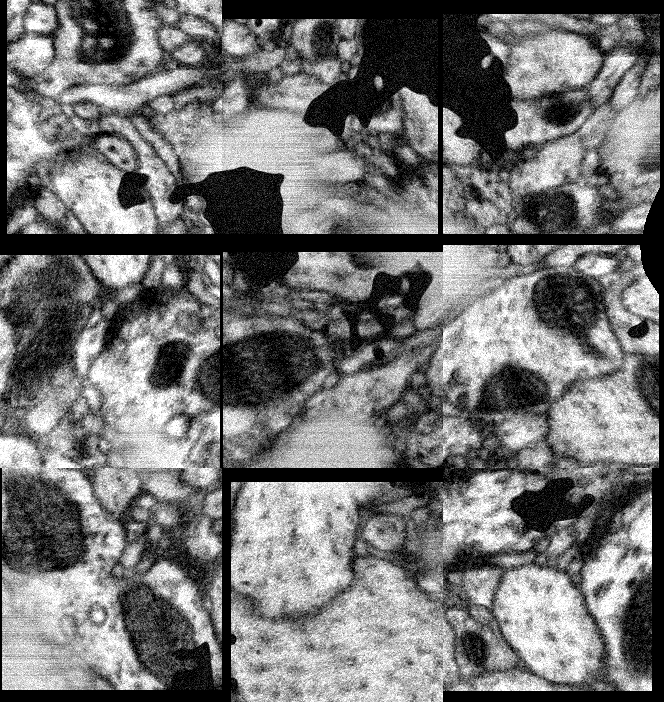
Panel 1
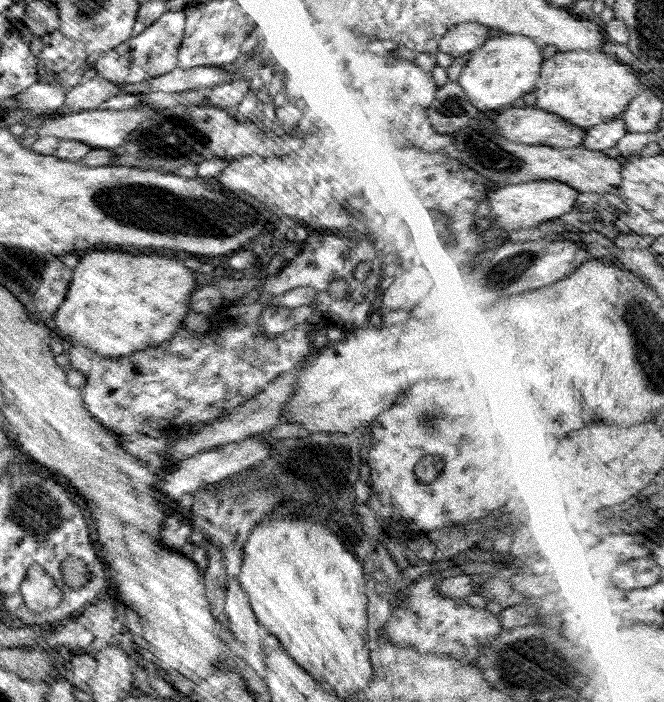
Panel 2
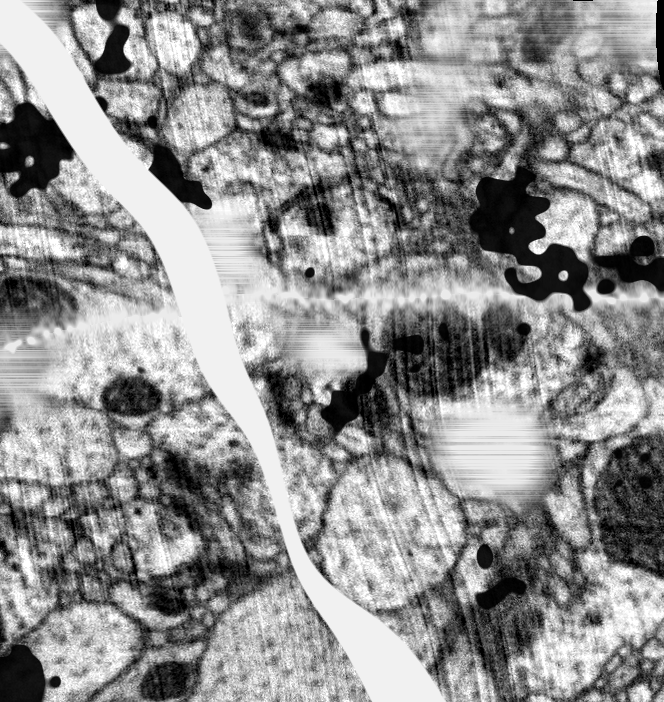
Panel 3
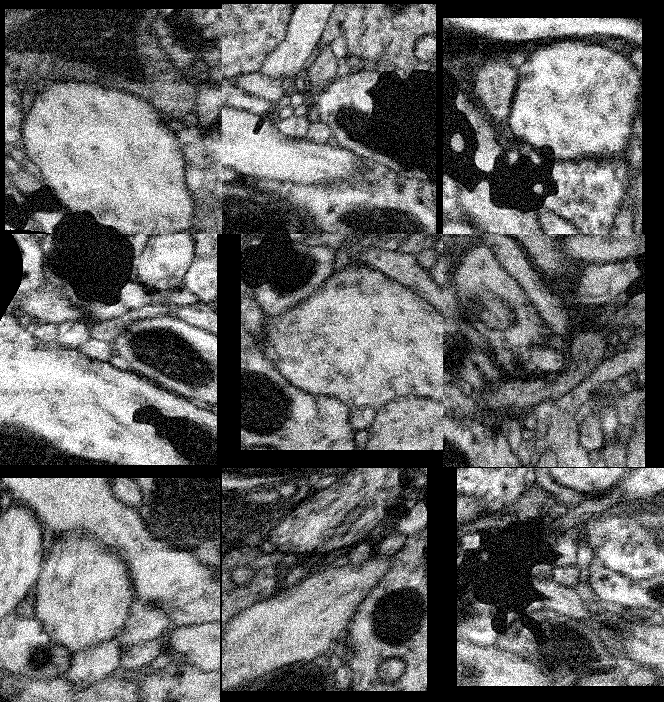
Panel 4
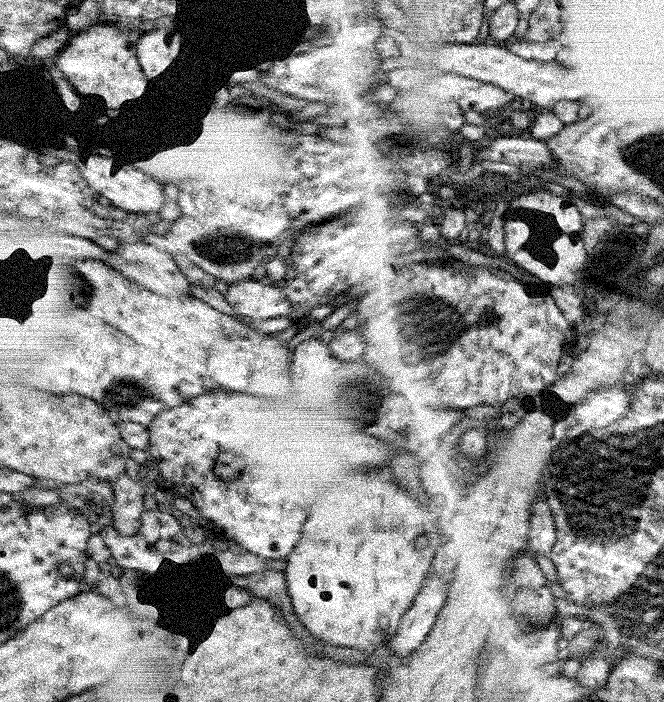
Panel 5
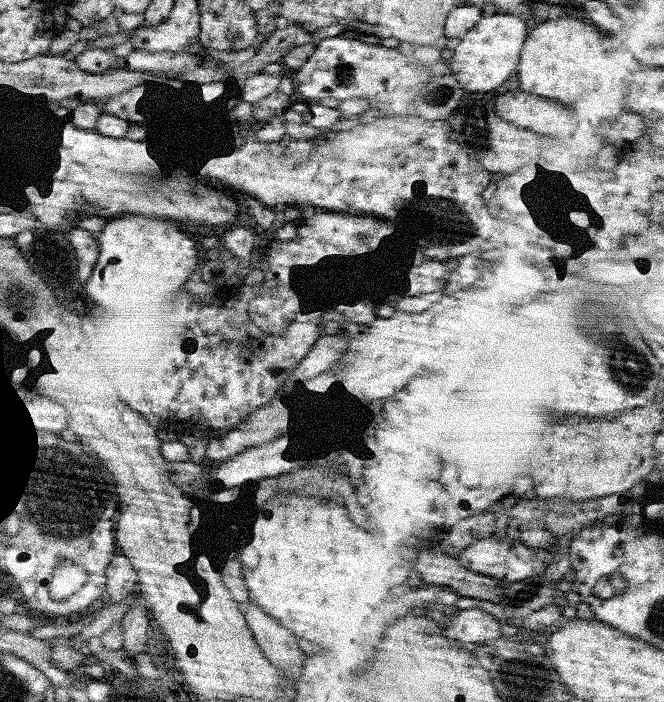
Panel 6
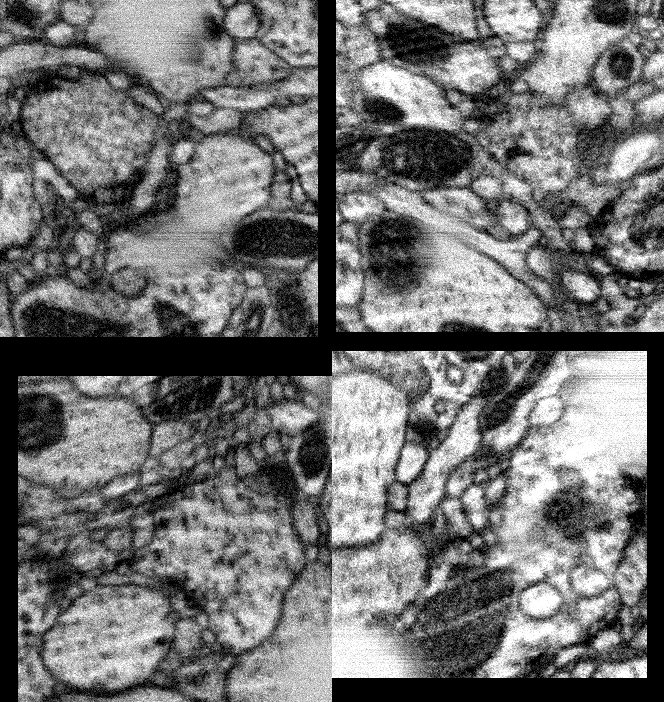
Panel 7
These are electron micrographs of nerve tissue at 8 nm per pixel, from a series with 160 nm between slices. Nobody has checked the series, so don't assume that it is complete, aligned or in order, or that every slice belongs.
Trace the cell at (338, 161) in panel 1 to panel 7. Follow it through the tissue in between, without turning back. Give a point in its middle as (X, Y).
(629, 157)

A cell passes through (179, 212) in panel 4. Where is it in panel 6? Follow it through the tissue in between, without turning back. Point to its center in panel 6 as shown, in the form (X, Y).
(309, 569)

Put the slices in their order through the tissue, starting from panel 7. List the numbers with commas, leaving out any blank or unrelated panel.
7, 1, 3, 5, 6, 2, 4

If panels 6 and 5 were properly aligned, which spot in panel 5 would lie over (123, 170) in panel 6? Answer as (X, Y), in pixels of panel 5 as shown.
(546, 159)

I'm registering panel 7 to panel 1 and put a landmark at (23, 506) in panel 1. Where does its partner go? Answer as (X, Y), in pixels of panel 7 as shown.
(589, 460)

